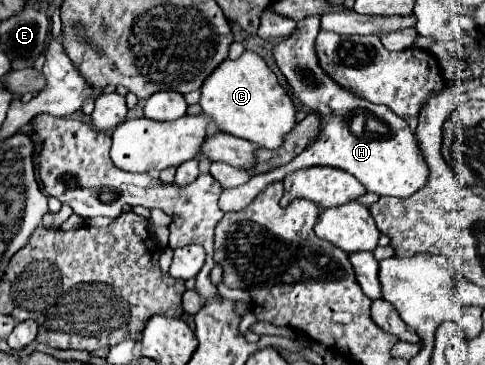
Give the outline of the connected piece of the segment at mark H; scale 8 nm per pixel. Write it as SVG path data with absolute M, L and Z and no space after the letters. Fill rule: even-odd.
M318 16L306 18L298 22L296 30L286 40L276 44L272 50L280 72L286 76L290 88L294 90L294 96L306 108L310 108L312 112L318 112L322 122L318 136L288 166L284 166L284 170L272 172L272 174L258 174L258 176L252 176L242 186L224 188L218 200L220 210L224 212L242 210L268 184L282 180L286 172L308 168L308 166L334 166L334 168L346 170L352 176L356 176L368 192L374 192L378 196L404 198L420 190L420 186L424 186L428 168L426 168L426 162L422 160L422 152L418 148L416 136L410 132L406 120L400 118L398 114L392 114L388 106L374 104L366 98L360 98L352 90L334 82L328 74L324 74L314 50L314 40L318 32L320 32ZM356 116L364 118L364 132L360 132L358 128L356 130L352 128L354 126L352 120Z

